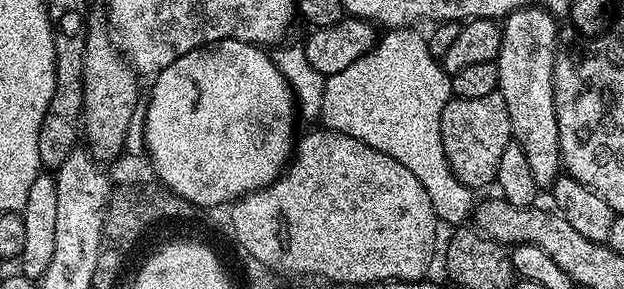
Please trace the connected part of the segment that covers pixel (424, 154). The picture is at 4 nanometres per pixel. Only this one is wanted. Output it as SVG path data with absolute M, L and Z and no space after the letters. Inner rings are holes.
M416 27L387 30L362 59L350 63L346 71L338 71L338 75L327 78L324 82L322 121L333 133L345 133L374 147L374 151L382 155L390 155L390 159L398 159L398 163L402 163L402 167L411 171L414 179L426 187L437 222L444 224L445 221L451 227L460 227L467 222L464 221L467 217L469 220L473 216L474 193L461 183L458 175L454 175L442 147L442 111L453 98L452 78L433 56L427 36L423 32L420 34L420 31Z

